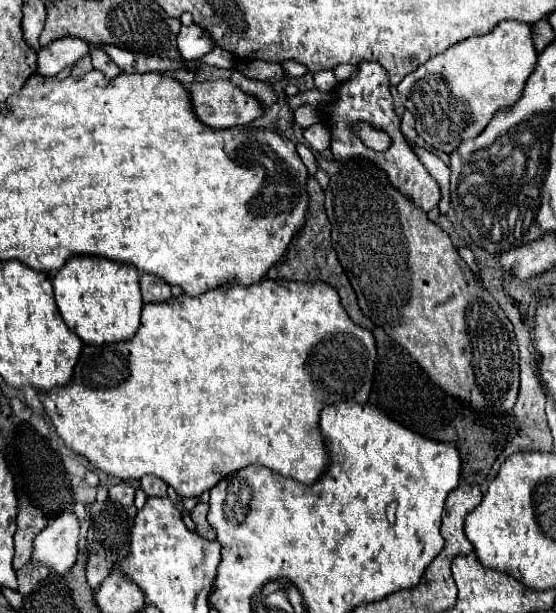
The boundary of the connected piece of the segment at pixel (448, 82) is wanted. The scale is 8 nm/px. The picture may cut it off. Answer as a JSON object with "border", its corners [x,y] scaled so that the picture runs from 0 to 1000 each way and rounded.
{"border":[[[906,33],[892,46],[885,46],[881,55],[849,59],[842,65],[831,65],[809,75],[791,91],[781,91],[766,104],[752,108],[716,137],[716,157],[727,176],[748,186],[752,222],[759,222],[766,235],[773,235],[777,241],[809,251],[813,245],[820,245],[820,238],[827,238],[827,232],[842,225],[856,225],[874,209],[874,202],[885,196],[892,179],[917,173],[935,160],[939,144],[964,108],[964,91],[968,85],[957,75],[953,42],[924,36],[924,33]]]}

